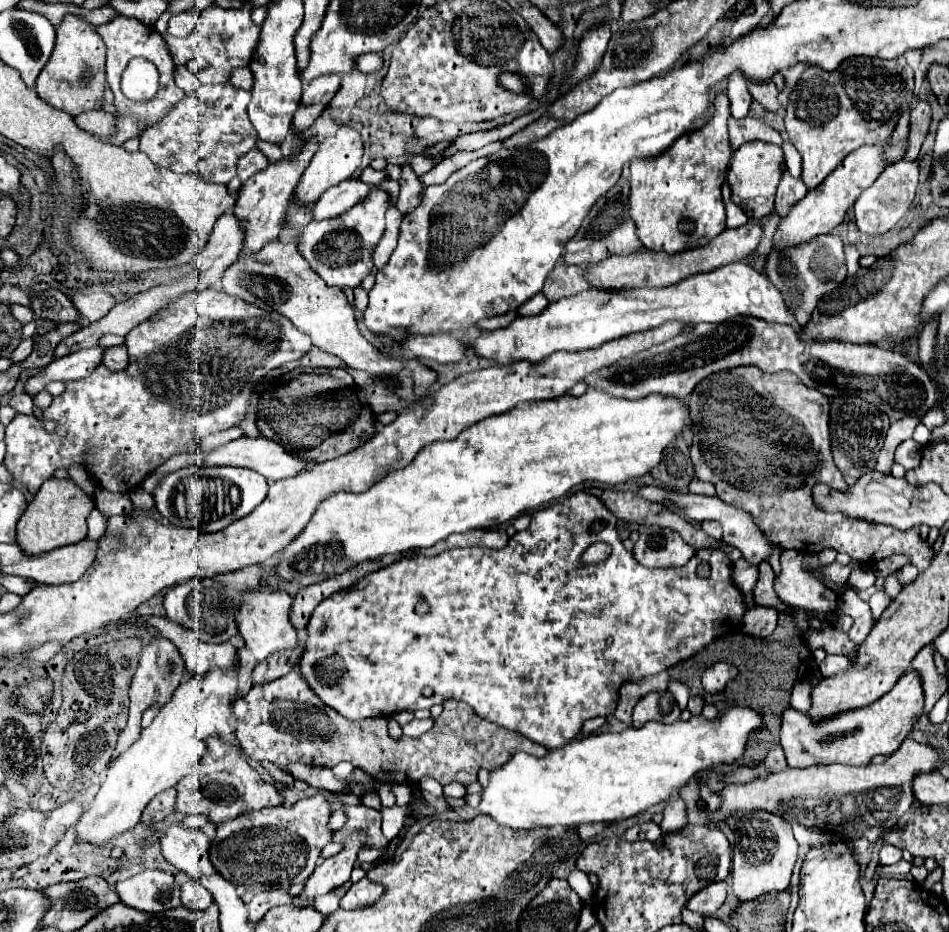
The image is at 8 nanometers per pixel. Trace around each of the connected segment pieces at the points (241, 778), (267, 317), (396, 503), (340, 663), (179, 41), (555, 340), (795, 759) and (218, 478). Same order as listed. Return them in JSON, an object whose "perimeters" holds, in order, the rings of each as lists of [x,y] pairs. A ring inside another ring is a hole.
{"perimeters":[[[[218,738],[208,740],[208,754],[202,758],[200,768],[194,772],[194,776],[182,780],[182,784],[178,784],[176,790],[176,808],[182,814],[204,814],[212,824],[234,820],[252,810],[284,804],[284,796],[272,784],[264,784],[260,774],[248,766],[244,756],[238,756],[234,748],[218,742]]],[[[217,289],[188,292],[172,300],[168,308],[162,308],[156,316],[132,328],[126,334],[126,346],[130,346],[128,370],[110,372],[106,366],[98,366],[90,376],[68,382],[64,394],[54,398],[44,412],[44,420],[58,424],[54,432],[46,432],[44,426],[34,426],[34,416],[24,414],[18,414],[6,426],[4,466],[30,494],[36,494],[58,468],[70,466],[84,466],[104,490],[122,494],[136,490],[148,474],[174,454],[194,452],[208,434],[238,426],[246,418],[254,390],[266,376],[288,362],[300,360],[313,347],[310,338],[284,316],[272,316],[264,308],[222,292],[217,295]]],[[[590,388],[582,396],[560,396],[558,400],[550,400],[550,404],[518,404],[514,412],[482,420],[452,442],[428,444],[412,464],[398,472],[390,472],[390,476],[384,476],[362,494],[338,492],[326,498],[306,530],[284,548],[276,572],[288,582],[302,582],[302,586],[318,584],[364,560],[376,560],[384,554],[412,548],[430,548],[456,532],[494,528],[512,522],[528,510],[532,512],[542,504],[558,500],[570,492],[570,488],[586,480],[616,486],[642,478],[660,464],[662,452],[674,446],[678,436],[690,426],[692,418],[688,406],[676,396],[662,394],[628,400]]],[[[576,492],[570,498],[566,498],[564,502],[556,502],[550,508],[536,510],[532,514],[530,528],[524,532],[516,532],[510,538],[508,546],[502,550],[474,546],[474,548],[446,550],[434,558],[412,556],[412,558],[400,560],[396,564],[390,564],[390,568],[382,568],[382,572],[364,576],[362,580],[358,580],[358,584],[350,586],[348,590],[342,590],[326,600],[322,600],[322,604],[318,604],[318,608],[314,610],[312,618],[306,626],[308,638],[304,644],[302,658],[300,658],[300,676],[308,682],[312,692],[326,706],[334,708],[338,714],[342,714],[354,722],[374,718],[374,716],[392,716],[402,710],[416,712],[420,708],[432,708],[434,704],[442,704],[442,700],[446,700],[446,698],[454,698],[454,700],[466,702],[480,718],[494,722],[502,728],[514,730],[514,732],[542,744],[544,748],[554,750],[554,748],[562,748],[564,744],[574,740],[580,734],[586,720],[596,718],[596,716],[608,716],[608,708],[610,708],[610,714],[614,714],[614,708],[618,704],[618,690],[624,682],[642,680],[646,676],[668,670],[668,668],[680,664],[682,660],[688,660],[690,656],[700,652],[704,646],[712,644],[716,638],[730,634],[730,632],[738,632],[742,628],[742,616],[746,614],[746,610],[748,608],[744,602],[744,594],[740,592],[740,588],[734,584],[734,578],[732,578],[732,560],[724,552],[720,552],[718,548],[698,548],[696,554],[690,558],[690,562],[686,562],[684,566],[652,568],[652,570],[644,568],[642,564],[636,562],[632,552],[628,552],[622,546],[622,542],[618,538],[618,530],[616,530],[616,516],[602,504],[602,500],[598,500],[596,496],[592,496],[588,492]],[[594,542],[610,542],[614,548],[612,556],[598,564],[582,564],[584,550]],[[702,560],[706,560],[712,566],[712,574],[708,580],[702,580],[696,574],[696,566]],[[420,600],[426,601],[430,607],[430,612],[426,616],[418,616],[414,612],[414,606]],[[322,678],[332,678],[332,684],[322,682]],[[424,686],[432,686],[436,694],[432,698],[422,698]]],[[[242,2],[242,6],[236,10],[232,10],[232,8],[224,10],[220,6],[212,6],[200,14],[198,24],[190,36],[177,38],[168,33],[162,35],[170,48],[174,64],[184,66],[188,60],[200,56],[212,68],[226,70],[226,72],[232,72],[234,68],[248,66],[252,62],[252,56],[256,52],[258,38],[260,38],[260,26],[252,22],[252,8],[254,6],[250,2]]],[[[732,262],[712,272],[688,276],[686,280],[666,288],[630,288],[630,292],[578,292],[550,304],[550,308],[538,316],[518,316],[508,328],[482,332],[482,336],[474,342],[474,352],[500,364],[512,364],[518,360],[538,362],[558,350],[580,352],[598,348],[610,340],[634,332],[646,332],[670,320],[682,320],[688,324],[722,322],[738,314],[794,324],[794,318],[790,312],[786,312],[786,304],[782,304],[780,292],[774,288],[774,284],[770,284],[768,276],[756,272],[746,262]]],[[[908,670],[896,682],[896,686],[888,694],[878,698],[874,704],[856,708],[856,710],[846,710],[828,720],[814,722],[814,720],[810,720],[808,714],[788,708],[782,714],[780,740],[782,740],[782,748],[786,752],[786,758],[788,758],[788,766],[792,766],[792,768],[804,768],[804,766],[812,766],[812,764],[834,764],[834,762],[846,764],[846,766],[868,766],[870,760],[878,754],[894,754],[900,748],[900,744],[904,742],[904,738],[912,732],[912,726],[920,716],[922,716],[922,684],[918,684],[918,676],[914,676],[914,672]]],[[[232,466],[180,468],[176,472],[164,474],[152,492],[156,510],[170,524],[182,528],[196,528],[202,532],[224,530],[228,524],[250,514],[266,498],[266,494],[268,494],[268,484],[262,474]]]]}

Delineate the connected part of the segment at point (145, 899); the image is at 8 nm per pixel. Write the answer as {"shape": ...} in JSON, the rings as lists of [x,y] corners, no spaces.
{"shape":[[[144,870],[124,882],[118,882],[116,892],[126,906],[140,912],[162,912],[180,906],[180,888],[174,884],[174,876],[162,870]]]}

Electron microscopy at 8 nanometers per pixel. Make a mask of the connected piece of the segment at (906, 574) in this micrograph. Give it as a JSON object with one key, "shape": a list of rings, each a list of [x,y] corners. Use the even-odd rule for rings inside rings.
{"shape":[[[906,564],[898,569],[897,573],[900,583],[904,586],[915,580],[918,576],[918,568],[914,564]]]}

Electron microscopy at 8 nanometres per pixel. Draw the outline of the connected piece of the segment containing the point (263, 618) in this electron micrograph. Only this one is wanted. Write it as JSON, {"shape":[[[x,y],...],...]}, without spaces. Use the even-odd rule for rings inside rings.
{"shape":[[[266,586],[256,594],[246,594],[242,600],[242,610],[238,614],[238,630],[246,642],[246,648],[252,652],[256,662],[266,660],[278,650],[292,650],[298,646],[298,632],[290,622],[292,598],[286,592],[270,592]]]}

